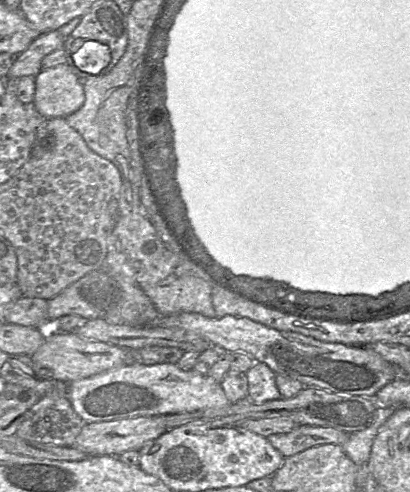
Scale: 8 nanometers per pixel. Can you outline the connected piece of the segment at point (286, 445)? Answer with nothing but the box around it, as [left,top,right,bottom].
[266,425,350,458]

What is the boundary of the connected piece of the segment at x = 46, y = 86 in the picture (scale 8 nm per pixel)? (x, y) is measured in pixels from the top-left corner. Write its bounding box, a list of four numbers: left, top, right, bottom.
[33,63,85,118]

